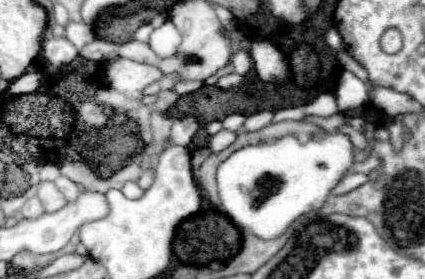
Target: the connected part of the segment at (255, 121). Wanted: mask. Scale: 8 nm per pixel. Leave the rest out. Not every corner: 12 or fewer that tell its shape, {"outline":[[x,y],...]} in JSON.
{"outline":[[256,112],[246,118],[248,132],[262,130],[272,120],[272,112]]}

